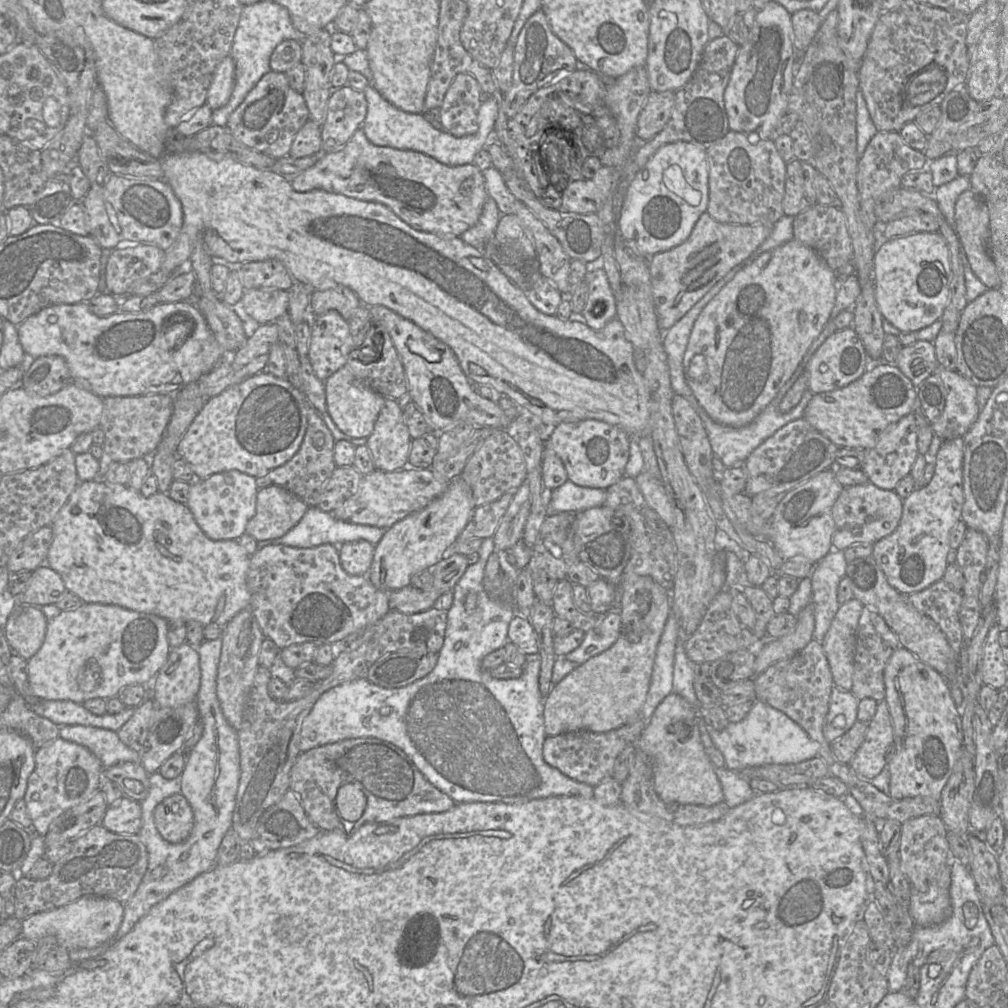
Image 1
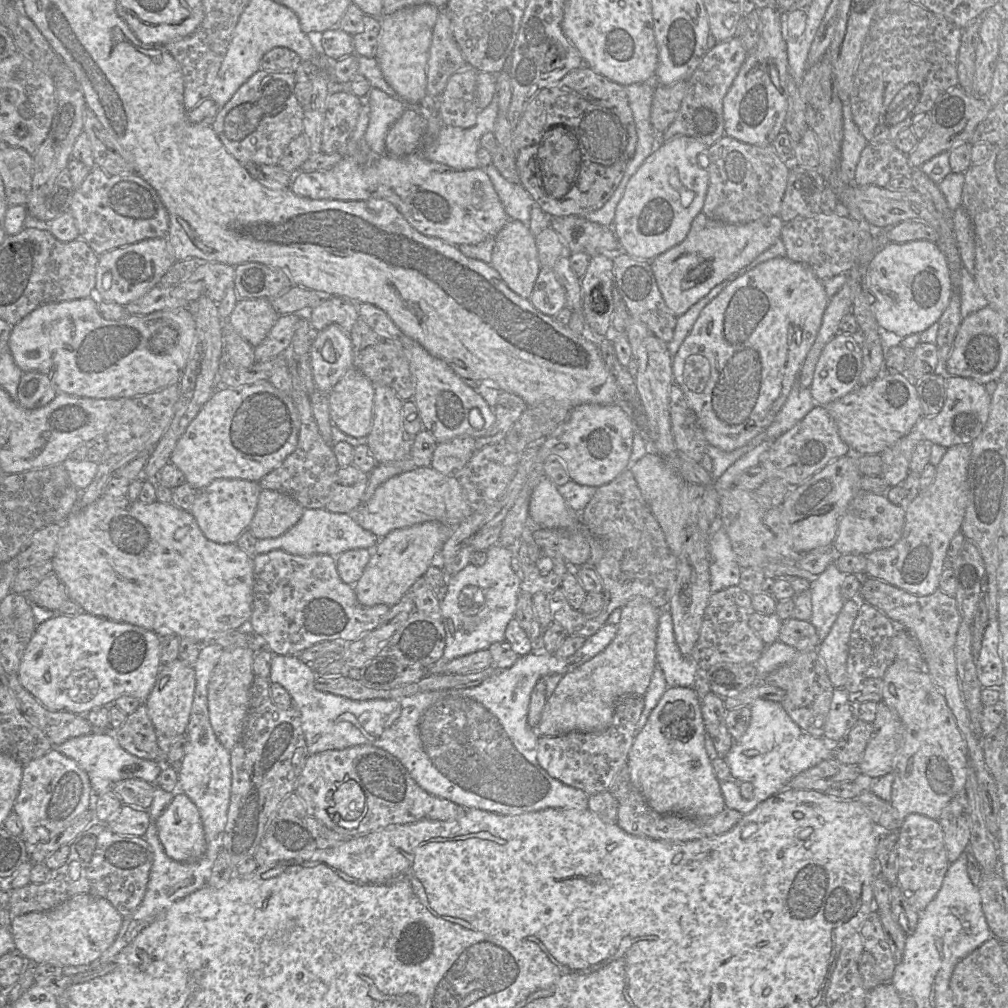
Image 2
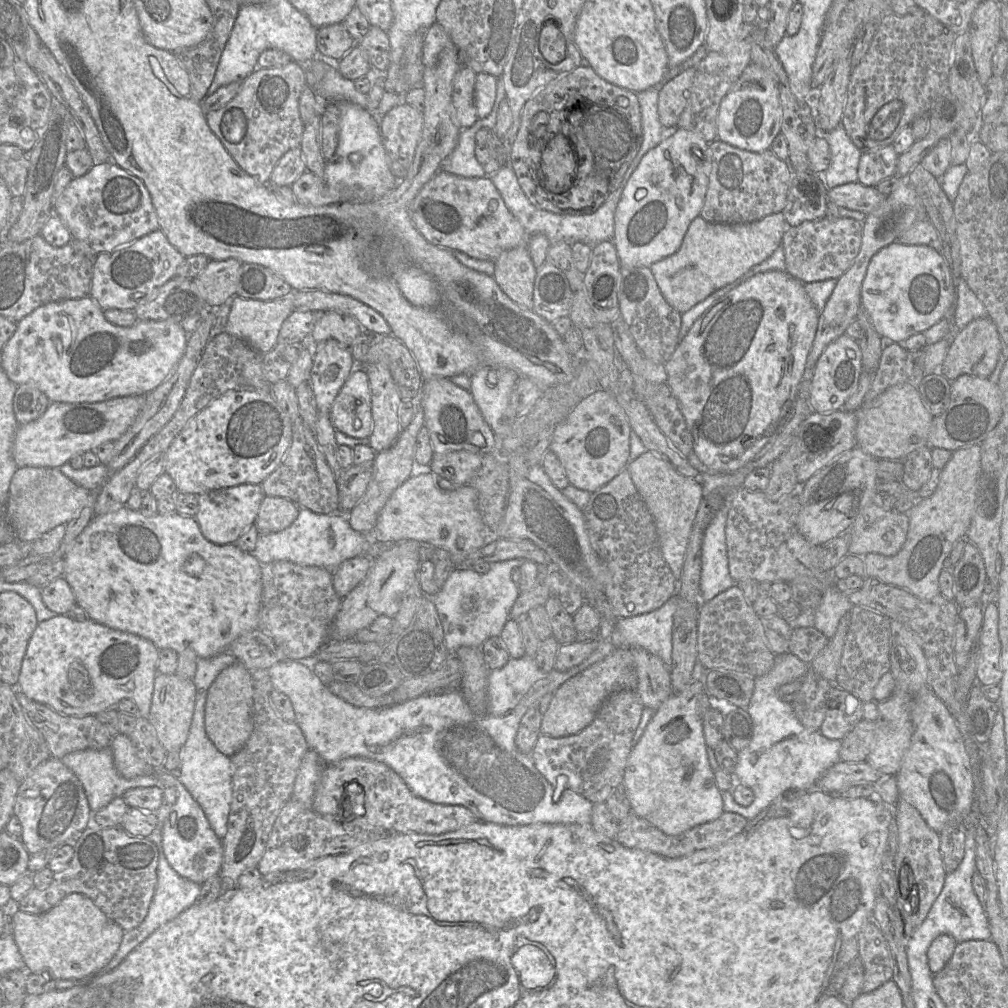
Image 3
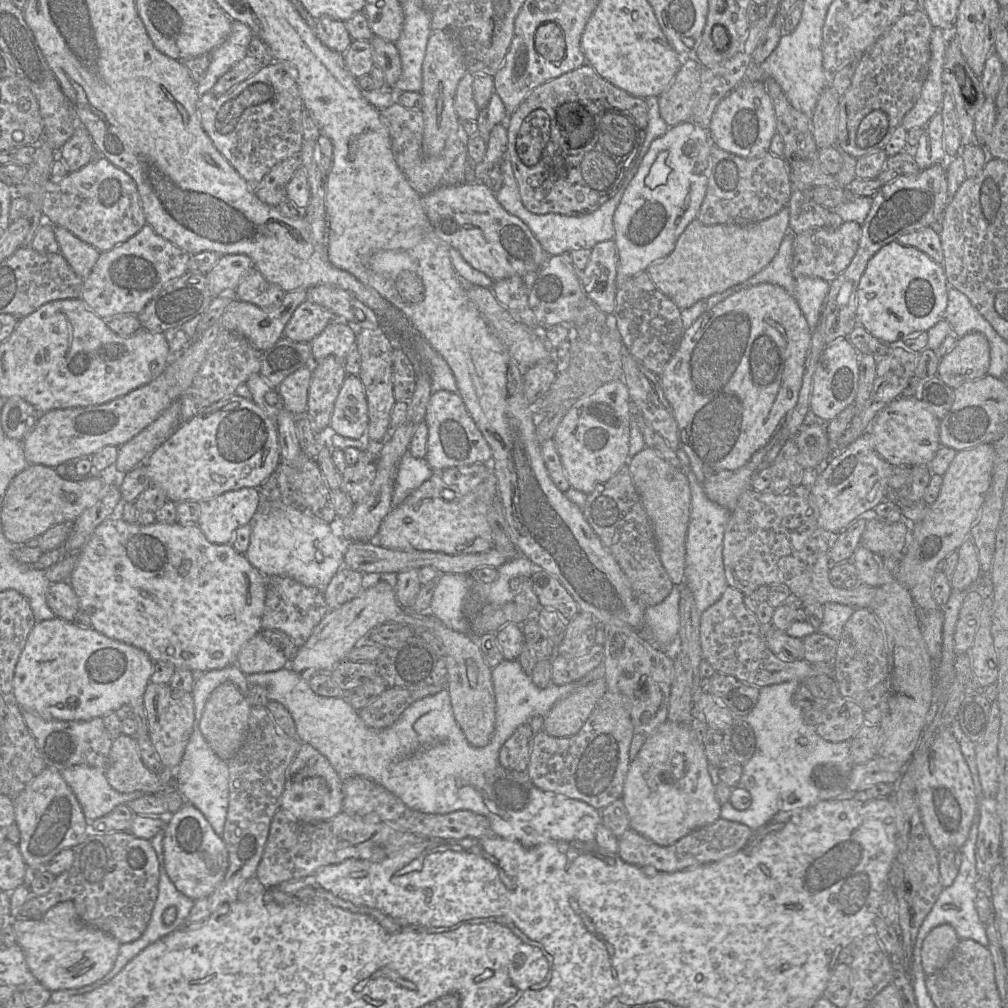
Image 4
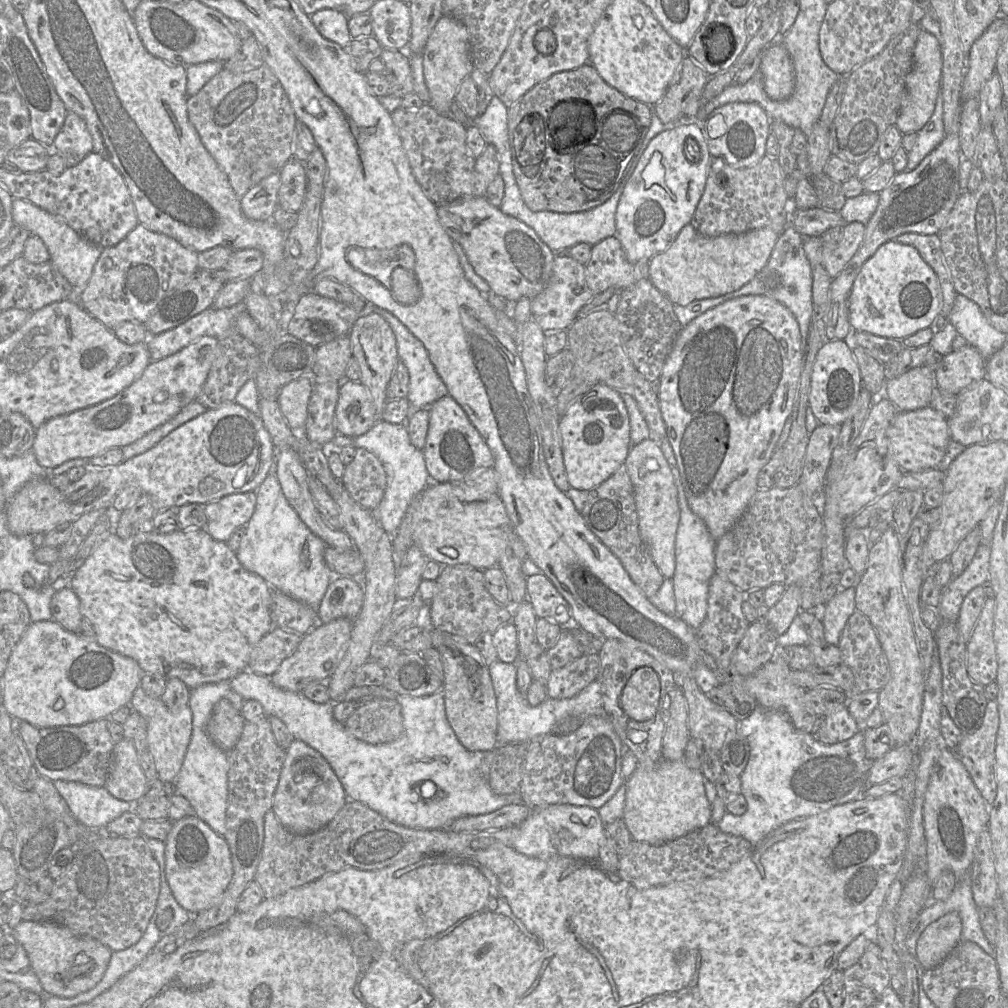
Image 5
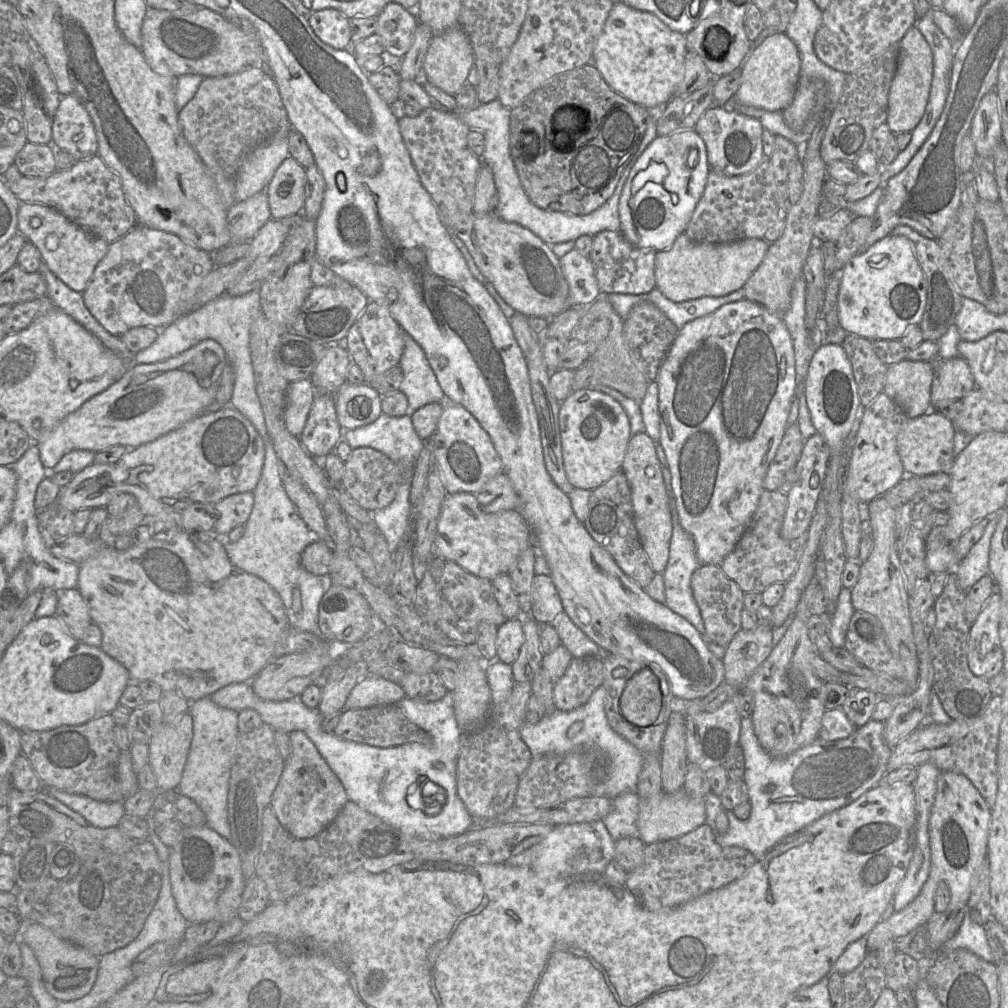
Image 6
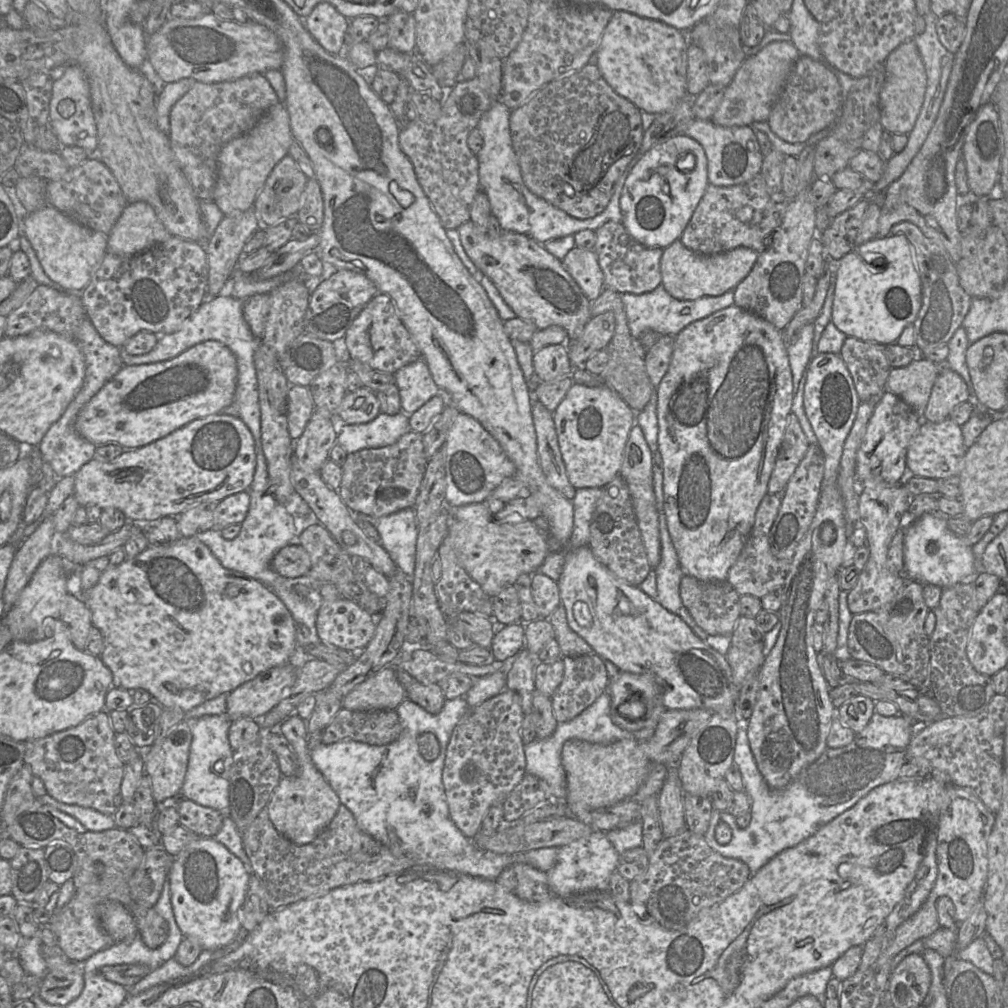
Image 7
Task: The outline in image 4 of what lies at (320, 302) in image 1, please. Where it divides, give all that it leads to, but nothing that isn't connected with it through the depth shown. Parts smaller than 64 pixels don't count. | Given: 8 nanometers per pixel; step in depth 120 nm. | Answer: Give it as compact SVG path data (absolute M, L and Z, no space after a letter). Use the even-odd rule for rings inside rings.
M343 320L330 323L310 342L313 363L329 355L344 361L355 345L357 331L356 327Z

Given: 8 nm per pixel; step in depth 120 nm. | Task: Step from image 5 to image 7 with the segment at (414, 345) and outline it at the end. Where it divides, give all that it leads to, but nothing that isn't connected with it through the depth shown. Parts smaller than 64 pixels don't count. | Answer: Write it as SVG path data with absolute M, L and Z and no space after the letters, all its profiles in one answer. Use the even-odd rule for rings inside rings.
M423 357L394 373L399 390L401 411L411 415L433 396L439 394L428 365Z

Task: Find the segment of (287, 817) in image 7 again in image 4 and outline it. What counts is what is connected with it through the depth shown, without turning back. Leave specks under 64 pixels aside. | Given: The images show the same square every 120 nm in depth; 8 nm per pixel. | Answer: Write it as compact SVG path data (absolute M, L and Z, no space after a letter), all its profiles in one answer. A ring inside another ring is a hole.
M301 743L297 754L286 770L280 809L298 821L314 823L325 821L343 810L343 780L328 759L310 744Z

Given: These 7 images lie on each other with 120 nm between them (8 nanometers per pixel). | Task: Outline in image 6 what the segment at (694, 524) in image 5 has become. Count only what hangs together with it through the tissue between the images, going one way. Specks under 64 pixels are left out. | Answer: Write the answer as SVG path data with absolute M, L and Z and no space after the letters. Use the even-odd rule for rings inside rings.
M670 494L670 501L668 501L668 505L672 518L673 530L670 541L669 559L666 568L662 573L665 587L664 604L674 613L684 617L701 635L703 635L705 633L704 622L691 589L691 576L694 571L701 566L701 564L696 556L693 538L682 528L679 523L674 494Z

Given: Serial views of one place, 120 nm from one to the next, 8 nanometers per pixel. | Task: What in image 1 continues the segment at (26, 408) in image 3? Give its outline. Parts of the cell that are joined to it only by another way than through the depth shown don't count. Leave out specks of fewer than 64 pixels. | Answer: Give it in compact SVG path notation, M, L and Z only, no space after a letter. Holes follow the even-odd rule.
M57 355L31 359L31 365L20 382L31 396L46 397L57 393L72 382L65 359Z

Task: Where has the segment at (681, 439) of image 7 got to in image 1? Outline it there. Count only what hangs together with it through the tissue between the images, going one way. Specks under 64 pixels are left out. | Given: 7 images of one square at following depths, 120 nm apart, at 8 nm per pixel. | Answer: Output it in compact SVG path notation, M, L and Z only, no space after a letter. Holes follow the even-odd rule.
M792 239L762 253L752 264L740 270L704 307L689 338L683 370L693 395L713 421L735 428L743 427L767 407L828 322L837 287L835 271L811 248Z

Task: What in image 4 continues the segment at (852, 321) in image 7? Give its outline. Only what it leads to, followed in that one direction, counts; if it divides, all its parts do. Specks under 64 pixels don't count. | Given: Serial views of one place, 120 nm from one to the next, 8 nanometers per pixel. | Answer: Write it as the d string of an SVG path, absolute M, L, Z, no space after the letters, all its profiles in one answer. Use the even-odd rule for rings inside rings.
M897 241L883 246L867 263L857 288L858 324L886 344L902 344L910 335L928 331L944 319L948 301L948 282L943 265L936 263L927 254L912 246L900 245Z

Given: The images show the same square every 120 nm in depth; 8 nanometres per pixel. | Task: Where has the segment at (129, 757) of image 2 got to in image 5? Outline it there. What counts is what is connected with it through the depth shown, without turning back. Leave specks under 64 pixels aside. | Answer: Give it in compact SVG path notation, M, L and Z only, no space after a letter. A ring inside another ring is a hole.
M65 780L53 783L74 817L89 828L105 829L112 820L134 810L137 803L117 799L105 787Z

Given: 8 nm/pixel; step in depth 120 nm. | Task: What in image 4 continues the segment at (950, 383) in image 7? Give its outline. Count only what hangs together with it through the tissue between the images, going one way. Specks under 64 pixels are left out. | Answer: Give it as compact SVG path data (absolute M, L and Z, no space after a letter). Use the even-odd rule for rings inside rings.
M978 332L959 337L955 347L939 362L937 375L951 387L980 379L988 374L990 347L987 338Z

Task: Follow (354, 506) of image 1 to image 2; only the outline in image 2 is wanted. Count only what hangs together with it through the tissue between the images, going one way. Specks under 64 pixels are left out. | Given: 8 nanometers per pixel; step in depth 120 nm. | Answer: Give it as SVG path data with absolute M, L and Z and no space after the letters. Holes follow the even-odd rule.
M413 466L382 483L352 515L363 529L381 539L395 529L429 521L457 526L472 512L455 475L442 474L431 466Z

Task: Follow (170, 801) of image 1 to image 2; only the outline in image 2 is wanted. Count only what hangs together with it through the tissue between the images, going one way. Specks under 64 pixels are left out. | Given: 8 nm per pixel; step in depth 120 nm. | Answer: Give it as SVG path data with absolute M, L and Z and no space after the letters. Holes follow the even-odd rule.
M182 791L175 796L156 822L158 837L167 856L177 862L195 862L206 851L203 823L196 805Z

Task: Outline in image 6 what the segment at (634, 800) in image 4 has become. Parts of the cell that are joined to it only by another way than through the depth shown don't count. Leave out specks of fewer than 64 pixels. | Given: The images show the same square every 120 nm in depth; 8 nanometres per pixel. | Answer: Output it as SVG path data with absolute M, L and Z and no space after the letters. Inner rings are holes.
M684 790L675 794L661 791L649 799L639 799L638 838L646 845L682 836L704 823L706 823L705 800L693 799Z

